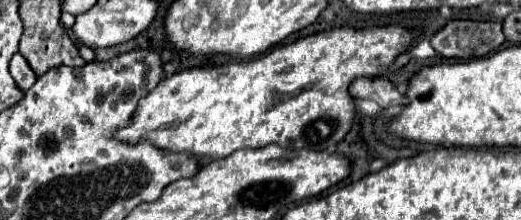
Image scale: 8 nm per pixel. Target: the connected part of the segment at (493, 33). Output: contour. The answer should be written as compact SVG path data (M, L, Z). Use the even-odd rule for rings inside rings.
M448 21L434 37L432 47L448 59L468 61L474 55L486 57L504 43L498 21Z

